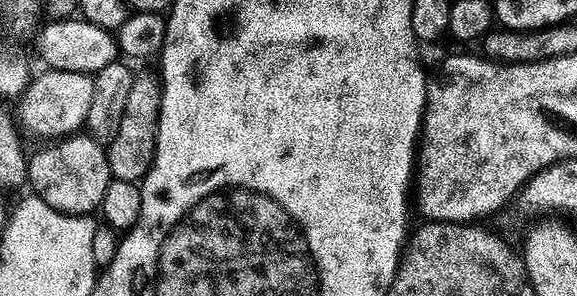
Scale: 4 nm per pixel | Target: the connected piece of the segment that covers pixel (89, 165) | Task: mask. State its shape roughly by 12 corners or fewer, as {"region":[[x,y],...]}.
{"region":[[83,131],[32,152],[34,196],[94,214],[113,180],[106,148]]}

